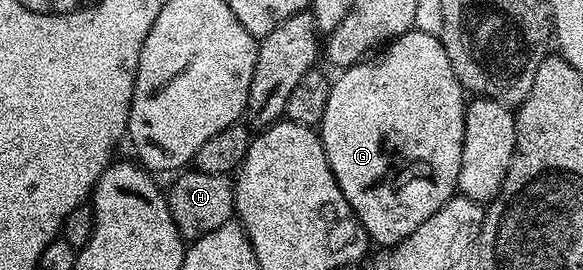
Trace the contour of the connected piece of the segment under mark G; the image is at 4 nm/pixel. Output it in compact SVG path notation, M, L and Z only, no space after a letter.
M407 32L391 41L383 50L377 51L371 58L365 58L359 64L343 69L331 81L329 98L326 101L325 113L318 125L320 141L326 150L326 158L330 162L330 170L346 198L350 202L352 213L359 218L360 225L366 230L369 241L376 246L395 246L403 242L430 214L438 211L446 201L457 195L458 170L462 170L462 142L464 141L464 110L466 107L466 89L458 82L458 74L454 74L454 66L450 66L450 58L446 54L444 44L439 36L431 36L425 32Z

